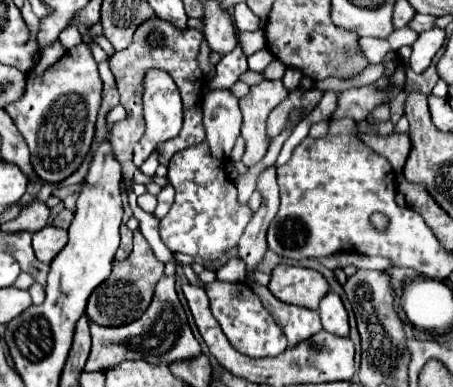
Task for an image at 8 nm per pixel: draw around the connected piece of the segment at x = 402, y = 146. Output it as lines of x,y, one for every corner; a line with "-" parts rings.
392,132
388,136
370,136
370,134
356,134
356,136
366,146
372,146
374,152
378,152
380,156
386,156
394,172
402,172
404,162
410,152
410,140
406,134

